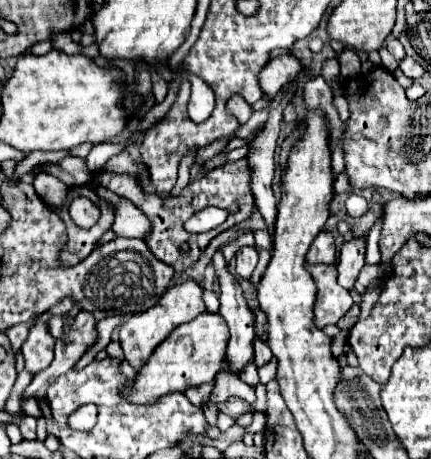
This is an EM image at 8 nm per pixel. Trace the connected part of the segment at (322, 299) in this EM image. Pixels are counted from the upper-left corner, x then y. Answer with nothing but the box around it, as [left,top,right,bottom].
[307,264,353,328]

